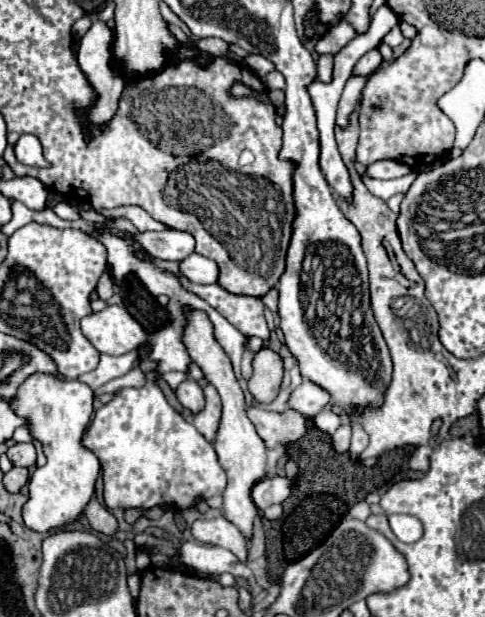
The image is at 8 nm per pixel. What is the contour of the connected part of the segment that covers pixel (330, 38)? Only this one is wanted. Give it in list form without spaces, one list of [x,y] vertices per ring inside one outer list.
[[[347,20],[339,22],[337,26],[333,26],[325,36],[321,36],[321,40],[317,42],[315,50],[319,54],[337,54],[343,46],[347,46],[353,38],[357,36],[355,28],[351,24],[347,24]]]

